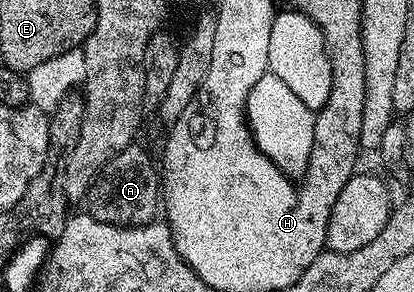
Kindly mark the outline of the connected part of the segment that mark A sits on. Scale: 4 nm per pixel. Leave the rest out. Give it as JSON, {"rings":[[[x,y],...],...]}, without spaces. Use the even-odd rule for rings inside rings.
{"rings":[[[133,142],[104,165],[103,175],[92,185],[86,200],[92,203],[90,215],[98,218],[98,222],[117,224],[119,228],[153,223],[157,219],[156,208],[158,212],[162,204],[161,169],[140,142]]]}

